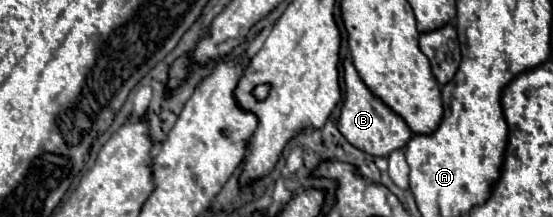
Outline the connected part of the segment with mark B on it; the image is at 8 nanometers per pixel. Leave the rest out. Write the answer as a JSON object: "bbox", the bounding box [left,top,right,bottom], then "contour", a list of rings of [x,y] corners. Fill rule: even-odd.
{"bbox":[338,58,412,156],"contour":[[[350,58],[344,60],[344,80],[346,80],[346,100],[342,104],[342,114],[338,120],[338,130],[344,134],[344,138],[356,148],[376,156],[388,156],[392,150],[404,148],[408,138],[412,138],[412,130],[408,128],[402,116],[392,112],[376,94],[370,92],[370,88],[358,76]]]}

